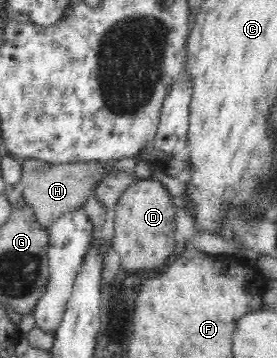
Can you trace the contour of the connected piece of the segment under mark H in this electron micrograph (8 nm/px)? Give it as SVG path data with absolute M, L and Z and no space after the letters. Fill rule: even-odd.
M36 158L21 162L23 184L23 200L34 210L35 218L43 229L48 230L53 222L61 218L69 210L82 207L87 197L95 192L95 186L100 178L111 172L109 166L103 167L103 161L63 162L51 164Z

